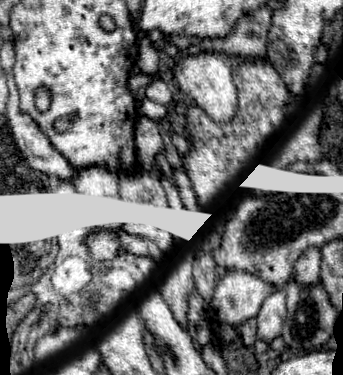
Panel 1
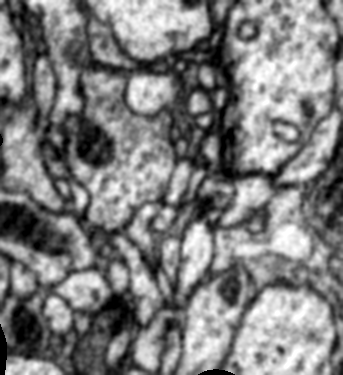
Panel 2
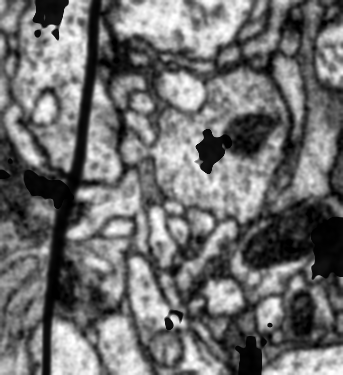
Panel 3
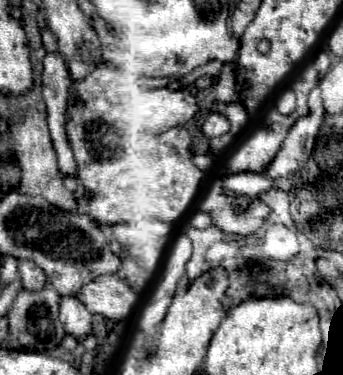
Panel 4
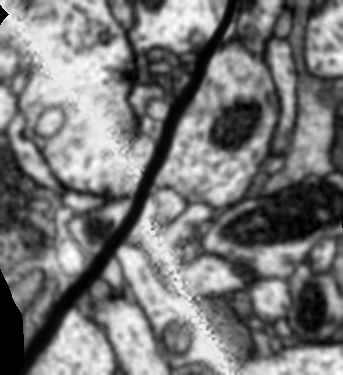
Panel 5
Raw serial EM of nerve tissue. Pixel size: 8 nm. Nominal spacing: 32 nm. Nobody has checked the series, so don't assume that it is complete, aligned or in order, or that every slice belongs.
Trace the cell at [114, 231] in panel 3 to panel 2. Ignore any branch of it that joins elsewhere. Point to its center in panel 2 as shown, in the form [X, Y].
[251, 191]

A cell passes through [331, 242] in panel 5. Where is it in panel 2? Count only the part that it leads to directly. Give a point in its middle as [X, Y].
[22, 284]

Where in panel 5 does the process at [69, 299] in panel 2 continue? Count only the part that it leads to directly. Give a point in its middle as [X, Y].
[209, 275]

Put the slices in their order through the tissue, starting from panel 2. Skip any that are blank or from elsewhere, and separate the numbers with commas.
2, 1, 4, 5, 3

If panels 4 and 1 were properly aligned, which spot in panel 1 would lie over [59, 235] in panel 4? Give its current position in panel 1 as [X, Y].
[278, 219]

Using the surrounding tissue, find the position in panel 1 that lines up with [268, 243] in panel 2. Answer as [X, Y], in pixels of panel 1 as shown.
[93, 272]

